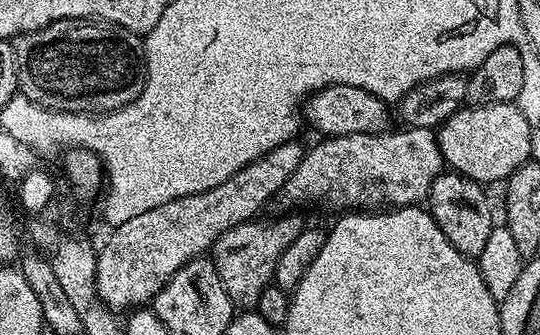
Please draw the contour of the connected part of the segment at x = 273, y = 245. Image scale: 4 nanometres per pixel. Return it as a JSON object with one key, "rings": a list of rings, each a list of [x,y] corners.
{"rings":[[[264,218],[244,222],[223,232],[211,251],[211,261],[219,272],[219,280],[237,308],[256,307],[263,292],[273,282],[279,256],[287,252],[287,244],[291,244],[303,229],[303,222],[297,218]]]}

